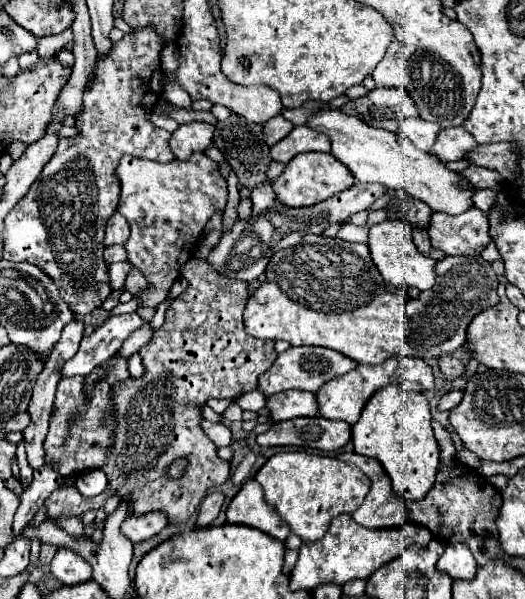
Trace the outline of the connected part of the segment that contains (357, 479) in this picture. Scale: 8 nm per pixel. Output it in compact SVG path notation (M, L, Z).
M306 451L276 453L264 463L254 479L262 485L264 499L276 507L278 515L302 541L322 539L328 523L336 515L358 509L370 489L368 477L358 467L348 465L336 457L324 457Z

